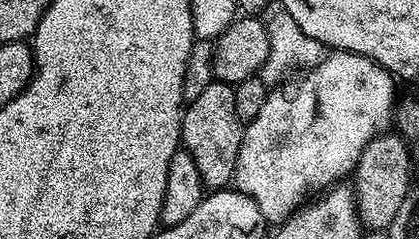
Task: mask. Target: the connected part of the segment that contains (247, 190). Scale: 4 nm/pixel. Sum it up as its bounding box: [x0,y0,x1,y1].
[232,51,396,223]

